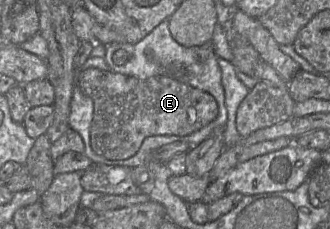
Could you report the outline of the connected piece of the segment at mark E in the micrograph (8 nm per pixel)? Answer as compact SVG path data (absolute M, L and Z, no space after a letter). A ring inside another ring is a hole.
M87 68L76 71L76 86L94 103L90 127L91 146L98 155L111 160L127 159L135 155L143 140L149 136L192 134L211 123L218 115L218 105L212 95L167 76L138 79L110 70Z

